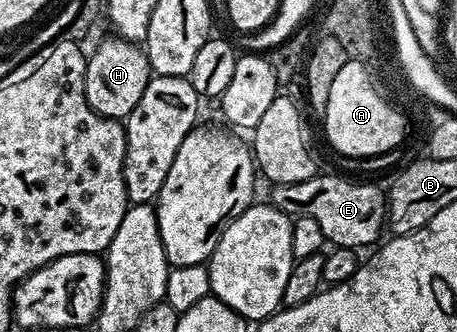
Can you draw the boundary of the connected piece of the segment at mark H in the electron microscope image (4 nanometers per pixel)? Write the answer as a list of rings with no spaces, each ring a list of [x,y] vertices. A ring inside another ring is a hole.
[[[109,35],[109,40],[104,40],[87,57],[88,65],[84,75],[84,93],[86,102],[99,114],[108,116],[111,120],[123,121],[138,106],[138,98],[142,98],[142,90],[146,90],[150,79],[147,51],[139,43],[131,40],[121,40],[119,36]]]

